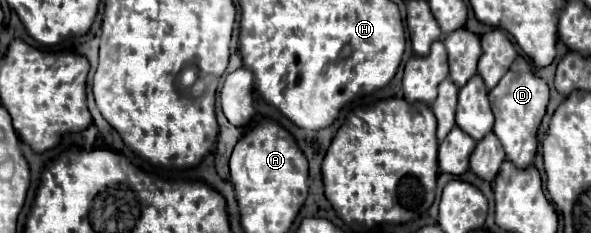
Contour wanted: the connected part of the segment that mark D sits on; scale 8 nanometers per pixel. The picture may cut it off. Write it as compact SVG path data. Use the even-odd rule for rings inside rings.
M516 58L510 70L500 80L500 84L494 90L490 90L488 96L490 96L490 108L496 116L494 134L502 142L506 158L516 168L530 166L536 156L536 148L538 148L538 128L546 114L546 106L550 100L548 84L532 72L530 64L524 58Z

